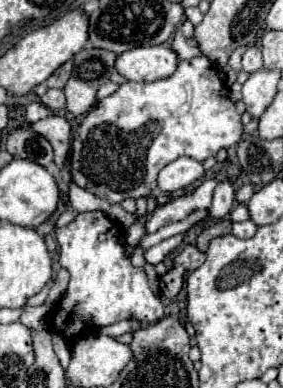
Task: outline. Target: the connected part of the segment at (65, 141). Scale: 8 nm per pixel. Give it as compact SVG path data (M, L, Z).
M50 115L42 121L36 121L30 125L30 129L34 129L36 133L44 135L50 143L52 143L52 149L54 149L54 161L56 165L62 169L66 159L68 159L68 153L70 153L70 143L72 143L72 129L70 129L70 123L60 117L60 115Z

